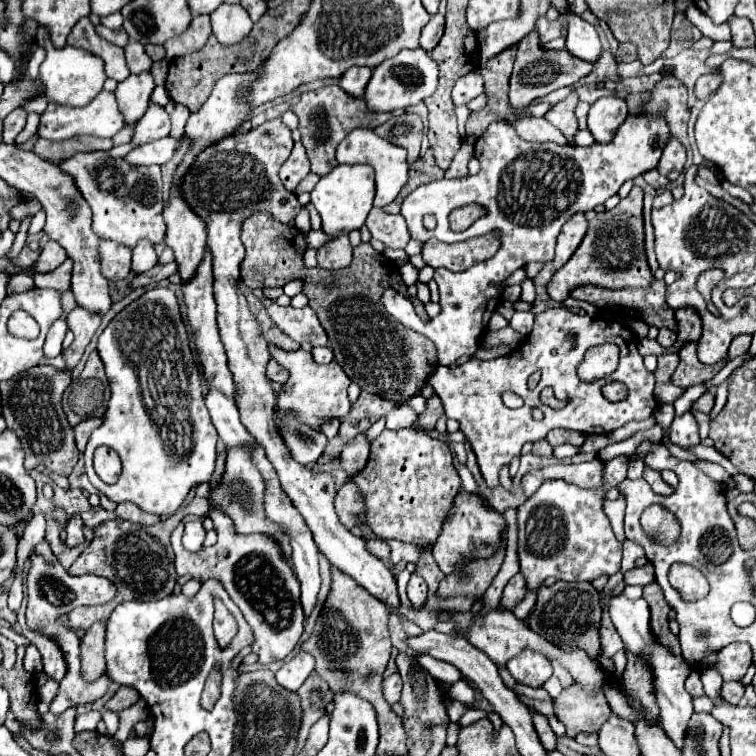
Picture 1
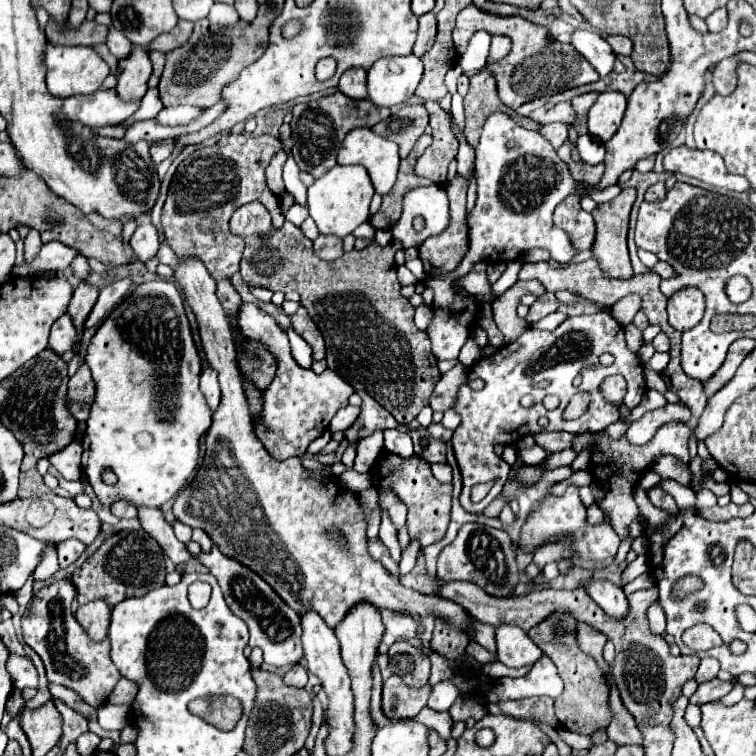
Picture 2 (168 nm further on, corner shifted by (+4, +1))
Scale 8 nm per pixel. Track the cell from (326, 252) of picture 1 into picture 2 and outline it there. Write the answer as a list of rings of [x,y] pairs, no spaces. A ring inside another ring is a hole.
[[[319,235],[313,243],[315,243],[315,255],[323,261],[335,261],[345,253],[343,241],[333,235]]]

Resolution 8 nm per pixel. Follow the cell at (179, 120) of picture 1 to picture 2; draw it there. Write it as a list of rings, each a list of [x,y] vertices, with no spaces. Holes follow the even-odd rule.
[[[164,139],[150,147],[150,154],[155,165],[159,165],[163,160],[170,156],[174,147],[172,139]]]

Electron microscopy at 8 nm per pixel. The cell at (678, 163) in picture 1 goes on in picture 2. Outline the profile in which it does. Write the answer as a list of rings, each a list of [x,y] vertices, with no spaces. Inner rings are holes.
[[[671,149],[663,157],[663,167],[669,173],[683,173],[714,187],[720,187],[736,192],[744,192],[749,189],[747,179],[743,176],[727,173],[723,159],[717,153],[710,150]]]

